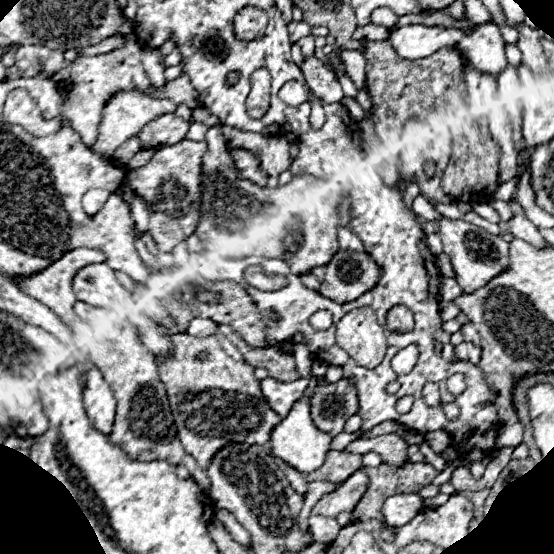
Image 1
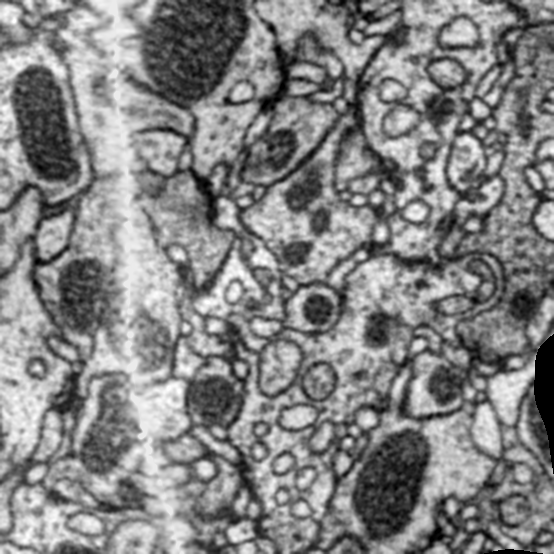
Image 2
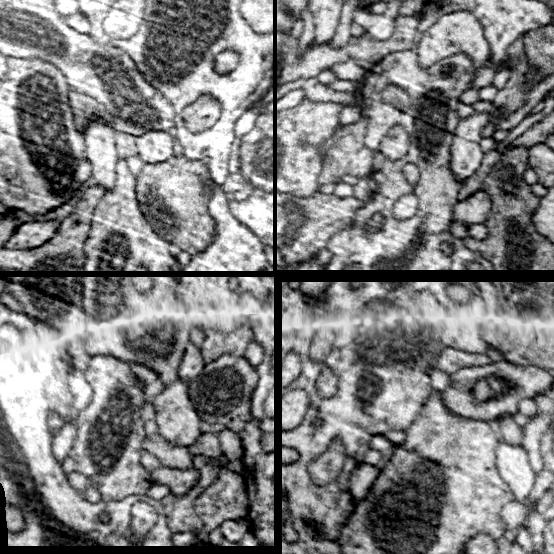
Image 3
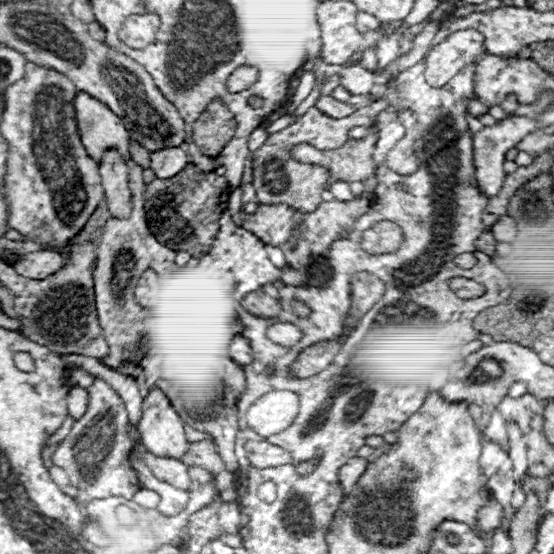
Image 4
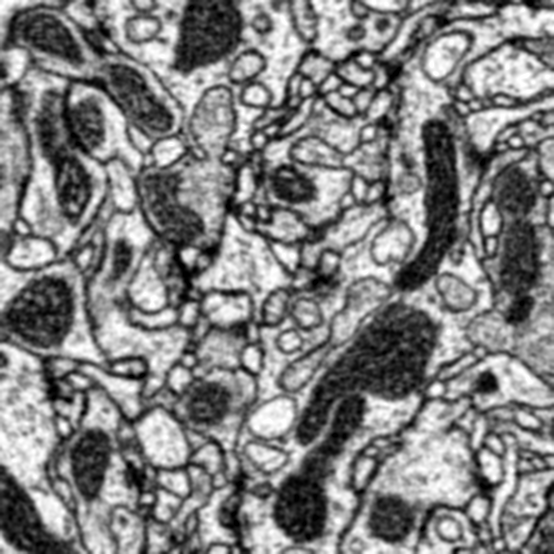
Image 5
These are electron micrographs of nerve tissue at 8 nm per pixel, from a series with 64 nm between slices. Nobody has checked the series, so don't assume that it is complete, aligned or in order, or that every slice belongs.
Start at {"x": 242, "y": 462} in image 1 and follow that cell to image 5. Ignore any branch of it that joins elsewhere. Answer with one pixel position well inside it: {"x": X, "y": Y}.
{"x": 100, "y": 478}

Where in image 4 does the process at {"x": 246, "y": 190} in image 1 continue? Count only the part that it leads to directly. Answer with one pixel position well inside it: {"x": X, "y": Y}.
{"x": 297, "y": 235}

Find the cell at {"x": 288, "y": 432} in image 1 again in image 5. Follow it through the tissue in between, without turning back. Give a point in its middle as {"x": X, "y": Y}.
{"x": 164, "y": 447}

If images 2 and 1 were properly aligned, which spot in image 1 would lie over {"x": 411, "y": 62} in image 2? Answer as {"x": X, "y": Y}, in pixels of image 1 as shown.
{"x": 226, "y": 45}

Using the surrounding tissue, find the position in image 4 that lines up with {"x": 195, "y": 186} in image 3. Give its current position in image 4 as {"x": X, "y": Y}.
{"x": 207, "y": 198}

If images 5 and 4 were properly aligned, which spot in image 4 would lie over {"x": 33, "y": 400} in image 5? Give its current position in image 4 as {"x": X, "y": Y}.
{"x": 48, "y": 397}

